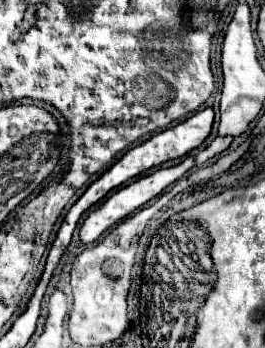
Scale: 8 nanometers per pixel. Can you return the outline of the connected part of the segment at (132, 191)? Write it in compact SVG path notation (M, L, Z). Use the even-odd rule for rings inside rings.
M217 137L215 141L213 141L213 145L207 149L207 155L201 155L201 153L197 153L197 155L189 155L187 159L183 159L179 165L173 165L173 167L167 167L167 169L159 169L159 171L153 171L153 173L149 173L149 175L145 175L145 177L139 177L137 181L133 181L133 183L129 183L129 185L125 185L125 187L121 187L117 193L113 193L109 199L105 199L95 211L91 211L89 215L87 215L87 219L83 221L83 225L81 225L81 229L79 229L79 239L85 243L85 245L91 245L91 243L95 243L109 227L113 227L113 225L117 225L121 219L125 219L127 215L131 215L133 211L137 211L143 203L147 203L147 201L151 201L151 199L155 199L157 195L161 195L171 183L175 183L177 179L181 179L191 167L195 167L195 165L201 165L201 161L205 159L211 159L213 155L217 155L217 153L223 153L223 149L225 149L227 145L225 145L225 139L223 137Z

